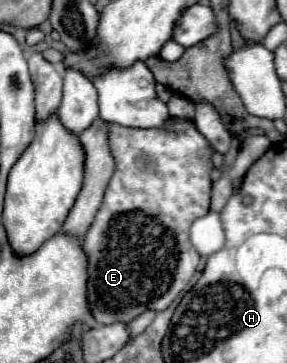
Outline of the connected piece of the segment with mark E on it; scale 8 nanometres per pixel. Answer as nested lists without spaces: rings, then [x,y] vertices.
[[[170,119],[162,129],[110,125],[110,147],[116,159],[116,171],[108,183],[104,203],[84,237],[90,275],[88,301],[100,325],[116,321],[130,323],[146,309],[164,311],[186,287],[200,261],[200,255],[188,241],[188,231],[194,219],[204,217],[210,211],[210,171],[214,169],[210,161],[214,149],[206,137],[198,133],[192,121]]]

